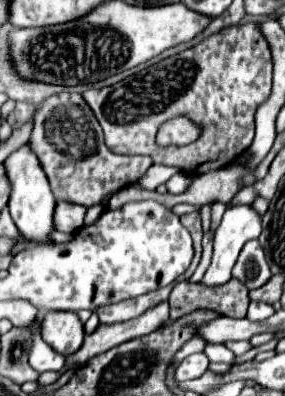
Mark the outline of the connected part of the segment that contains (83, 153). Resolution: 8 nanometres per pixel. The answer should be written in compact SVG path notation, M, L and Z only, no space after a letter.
M57 94L47 98L35 114L35 128L29 146L41 160L49 178L55 200L81 204L85 208L101 202L107 194L117 192L129 182L137 180L153 164L149 156L117 156L103 142L103 130L85 106L81 94Z

